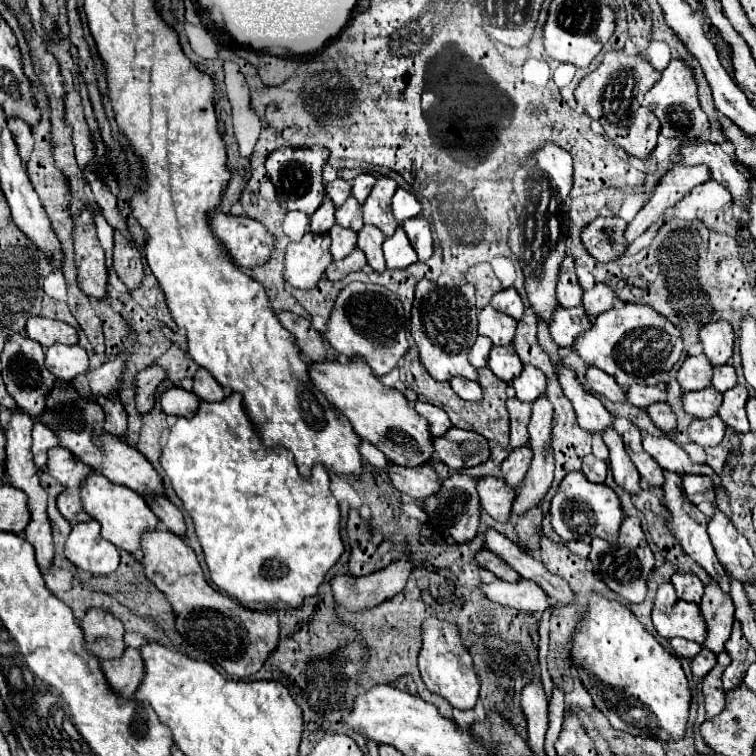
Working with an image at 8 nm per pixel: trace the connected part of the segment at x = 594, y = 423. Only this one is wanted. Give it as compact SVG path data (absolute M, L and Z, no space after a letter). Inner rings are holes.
M564 365L558 367L558 379L564 389L564 395L572 401L572 407L576 411L578 423L584 431L588 433L598 433L602 435L606 429L614 425L614 415L604 409L604 405L590 393L586 391L580 381L576 379L576 373L566 369Z

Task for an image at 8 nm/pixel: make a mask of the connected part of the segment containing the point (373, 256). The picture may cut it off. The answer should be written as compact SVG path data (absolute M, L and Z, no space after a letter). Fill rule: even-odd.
M364 225L360 231L358 231L358 247L366 253L366 259L368 259L368 265L374 269L374 271L384 271L386 265L384 265L384 255L382 255L382 243L384 243L384 235L378 227L372 227L372 225Z

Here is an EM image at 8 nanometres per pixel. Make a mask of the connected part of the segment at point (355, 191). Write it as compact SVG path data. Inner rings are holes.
M370 173L358 175L358 177L352 181L352 197L354 197L358 203L364 203L366 197L370 195L372 187L374 187L374 181L376 181L376 177L370 175Z

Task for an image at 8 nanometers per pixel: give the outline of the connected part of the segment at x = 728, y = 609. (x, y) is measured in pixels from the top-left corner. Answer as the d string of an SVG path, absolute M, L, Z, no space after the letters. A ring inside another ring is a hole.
M712 581L710 585L706 585L700 611L706 621L706 641L702 647L708 647L708 651L720 655L720 651L724 651L724 643L730 637L730 629L734 625L732 599L724 595L720 587Z

